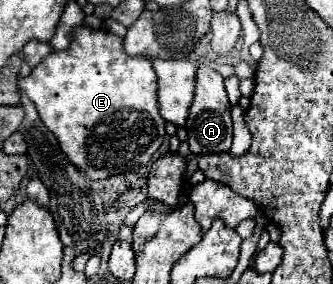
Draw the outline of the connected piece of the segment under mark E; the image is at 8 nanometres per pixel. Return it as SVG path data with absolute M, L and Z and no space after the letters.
M76 27L68 49L54 51L46 63L40 63L20 81L28 99L36 105L42 123L54 133L68 161L90 179L108 179L134 171L152 161L166 133L164 119L156 103L156 73L148 57L132 57L124 51L122 39L104 29Z

